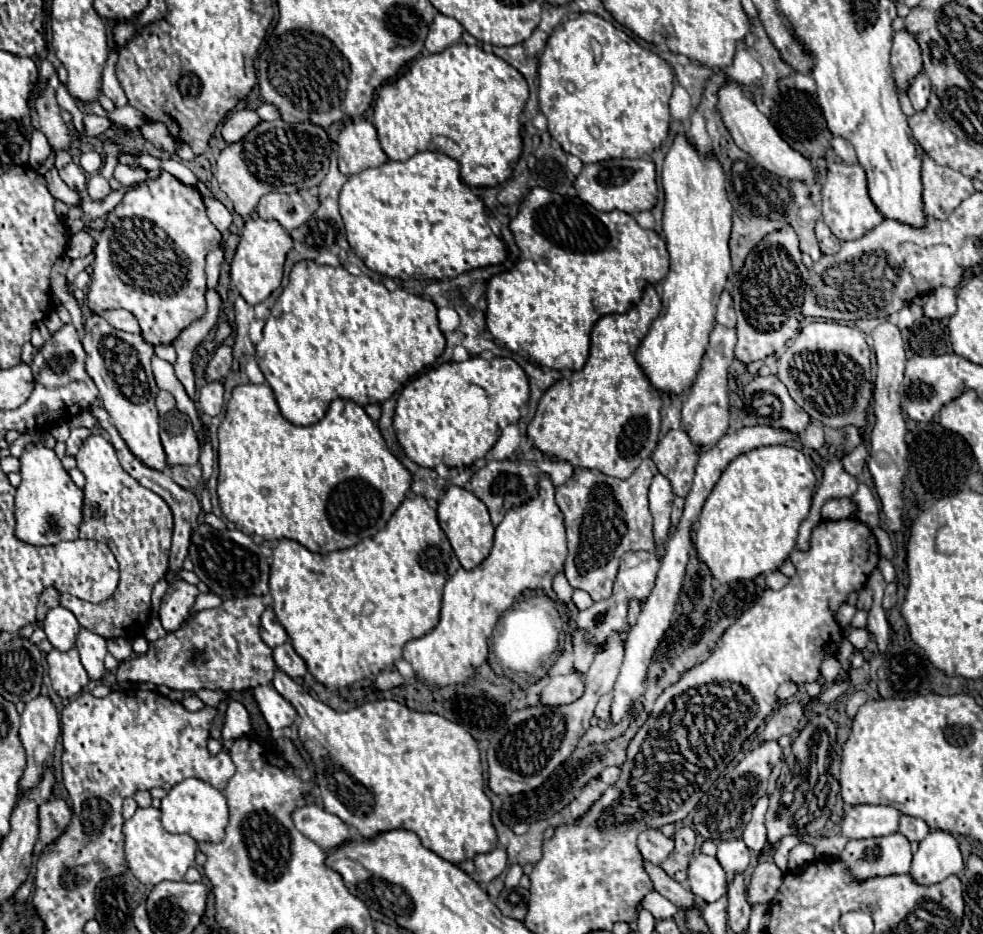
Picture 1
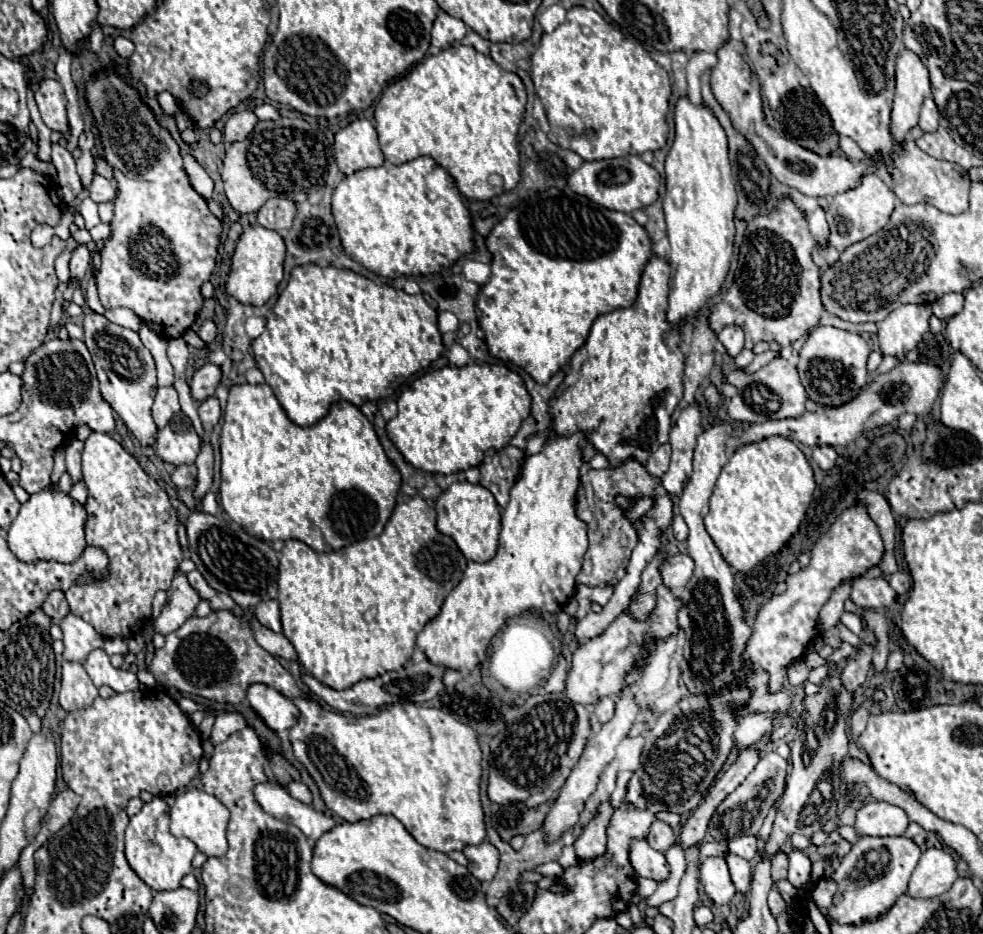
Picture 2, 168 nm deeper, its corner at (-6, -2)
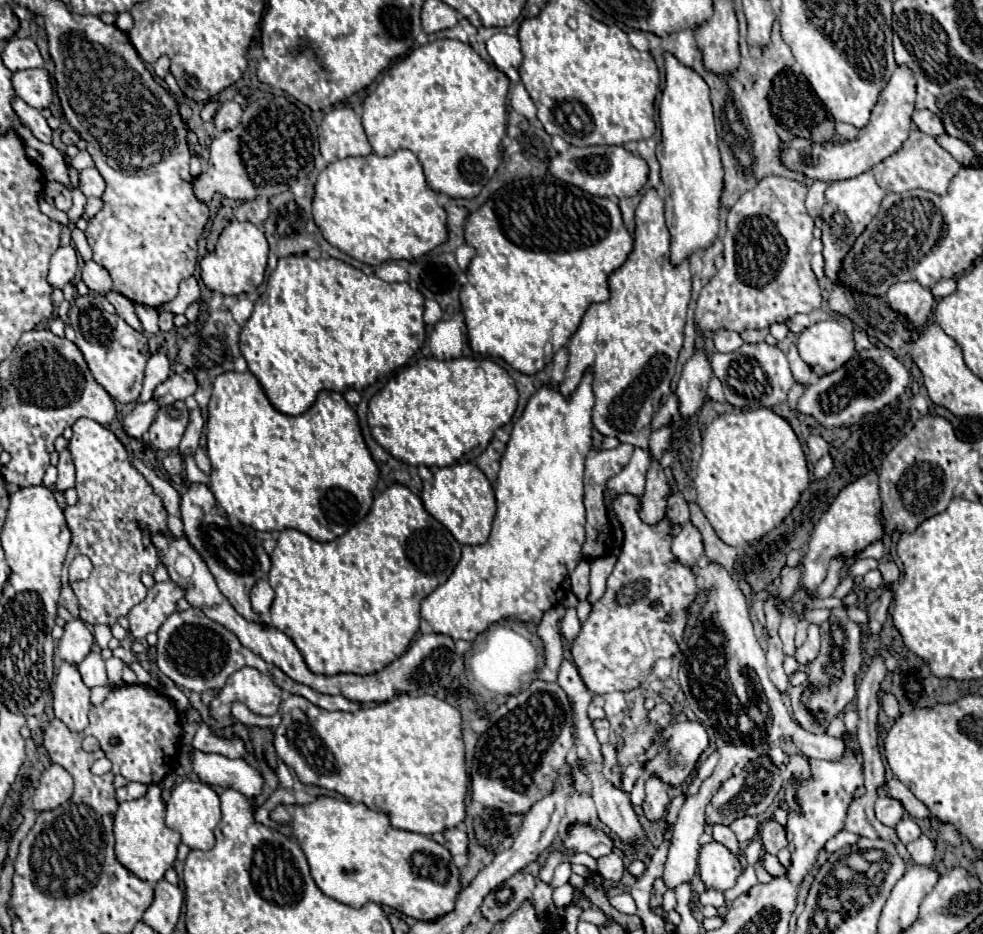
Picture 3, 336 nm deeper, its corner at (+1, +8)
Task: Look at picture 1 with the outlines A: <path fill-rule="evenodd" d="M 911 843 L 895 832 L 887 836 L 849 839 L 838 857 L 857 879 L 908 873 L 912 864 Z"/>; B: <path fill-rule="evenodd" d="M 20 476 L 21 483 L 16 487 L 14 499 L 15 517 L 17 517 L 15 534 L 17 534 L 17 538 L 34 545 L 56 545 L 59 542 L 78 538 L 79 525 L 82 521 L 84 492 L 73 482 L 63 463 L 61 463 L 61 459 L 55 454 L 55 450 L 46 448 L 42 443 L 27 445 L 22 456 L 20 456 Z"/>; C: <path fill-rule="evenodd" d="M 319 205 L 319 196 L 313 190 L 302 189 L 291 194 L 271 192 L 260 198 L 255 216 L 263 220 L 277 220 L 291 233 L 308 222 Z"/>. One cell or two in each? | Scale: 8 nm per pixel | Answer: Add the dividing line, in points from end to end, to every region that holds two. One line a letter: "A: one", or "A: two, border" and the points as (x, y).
A: one
B: one
C: one

